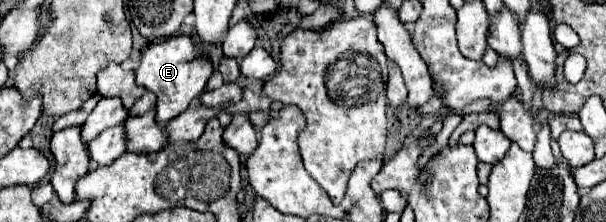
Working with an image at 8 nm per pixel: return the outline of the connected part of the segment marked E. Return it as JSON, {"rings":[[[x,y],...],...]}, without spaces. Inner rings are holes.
{"rings":[[[172,36],[160,44],[146,48],[142,62],[136,70],[136,84],[156,94],[156,120],[166,124],[182,114],[194,98],[198,98],[212,76],[212,64],[208,58],[196,56],[196,44],[190,36]]]}

